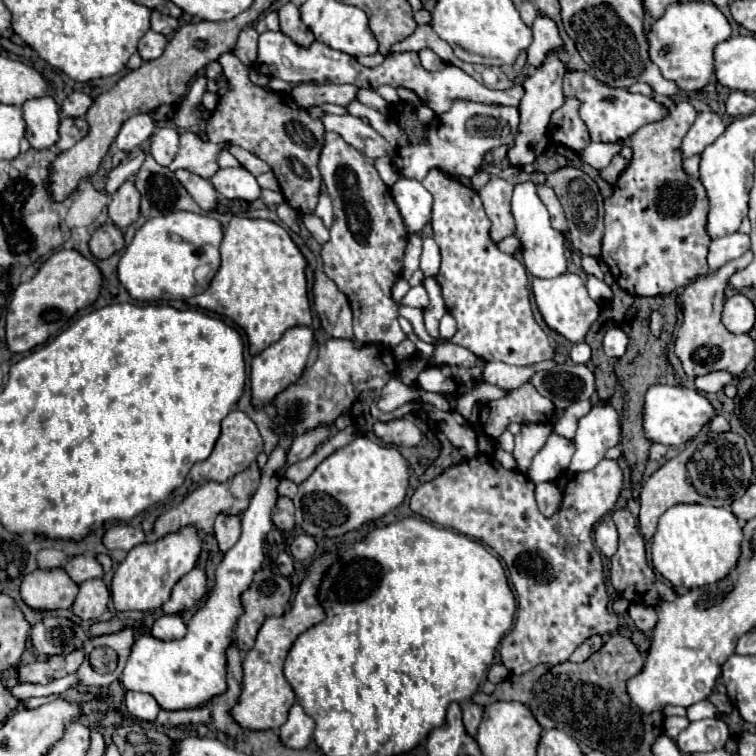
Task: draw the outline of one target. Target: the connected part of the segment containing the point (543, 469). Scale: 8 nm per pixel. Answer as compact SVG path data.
M552 434L544 448L534 456L534 462L528 470L528 478L536 484L558 480L570 464L574 454L574 440L560 434Z

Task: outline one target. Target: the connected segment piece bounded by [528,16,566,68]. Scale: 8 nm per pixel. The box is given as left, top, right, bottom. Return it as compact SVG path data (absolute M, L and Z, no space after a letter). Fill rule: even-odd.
M536 16L532 30L534 30L534 42L528 48L528 66L538 68L542 64L542 60L546 58L546 54L552 50L556 50L560 54L566 52L564 42L558 34L558 28L548 16Z

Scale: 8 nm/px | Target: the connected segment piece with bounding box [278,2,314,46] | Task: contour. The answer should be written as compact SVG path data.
M292 2L284 4L278 10L280 16L280 30L290 36L296 44L300 46L310 46L314 42L314 34L310 32L310 28L300 20L300 10L298 6L294 6Z

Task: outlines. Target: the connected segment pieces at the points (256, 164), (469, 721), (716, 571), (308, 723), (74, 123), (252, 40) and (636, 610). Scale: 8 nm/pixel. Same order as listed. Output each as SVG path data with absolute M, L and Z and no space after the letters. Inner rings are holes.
M232 146L232 156L234 156L250 174L254 174L254 176L260 176L260 174L264 174L264 172L270 170L270 166L268 166L266 162L262 162L260 158L256 158L254 154L250 154L248 150L244 150L244 148L240 148L240 146Z
M472 700L468 702L462 702L462 712L464 712L464 726L468 730L470 736L476 736L476 730L480 726L480 720L482 720L482 706L474 704Z
M678 504L662 514L652 538L654 568L672 584L682 588L700 588L724 580L740 556L742 526L728 508L702 504Z
M300 704L290 708L290 718L280 728L280 740L286 748L306 748L314 734L314 720L302 710Z
M62 118L60 122L60 140L58 148L68 150L72 148L78 140L82 140L88 134L88 122L84 118Z
M246 26L240 36L238 42L234 46L234 54L246 64L252 66L256 62L256 54L258 54L258 32L252 26Z
M630 604L628 608L630 618L634 620L636 628L644 634L650 634L652 628L656 626L656 612L652 606L644 606L644 604Z

